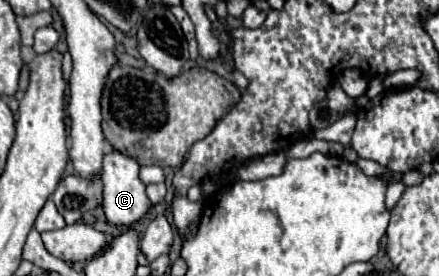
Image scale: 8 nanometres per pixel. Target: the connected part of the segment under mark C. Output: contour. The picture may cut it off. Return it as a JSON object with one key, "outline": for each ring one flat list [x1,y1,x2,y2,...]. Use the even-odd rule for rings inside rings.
{"outline":[[112,151,104,157,104,169,102,169,102,183,104,183,104,213,108,223,116,227,130,227,132,223,140,221,152,207,150,199,146,197,146,185,138,177,140,165,130,159,124,153]]}

